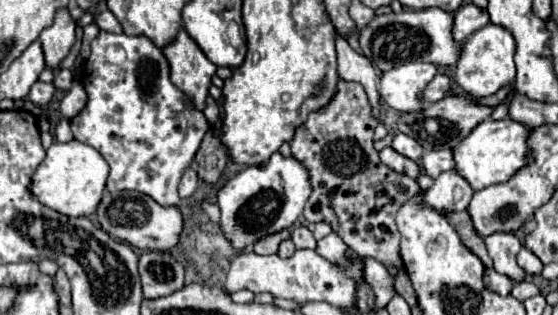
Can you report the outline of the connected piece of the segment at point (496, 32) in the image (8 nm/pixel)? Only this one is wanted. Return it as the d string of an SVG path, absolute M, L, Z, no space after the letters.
M495 24L483 26L481 30L473 32L463 44L463 52L455 70L455 84L473 98L493 96L497 90L513 84L515 80L513 54L515 54L515 38L511 36L509 30Z

